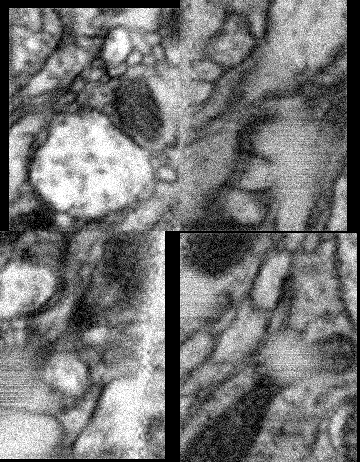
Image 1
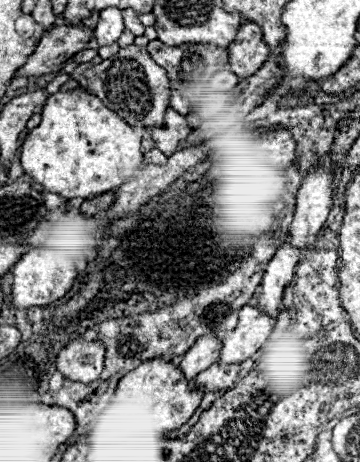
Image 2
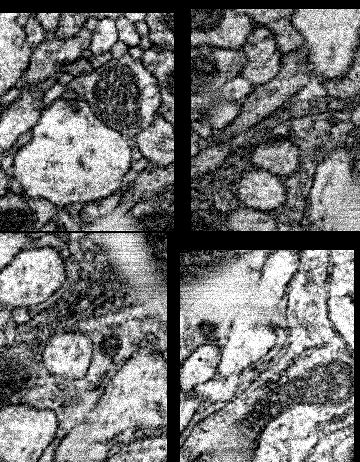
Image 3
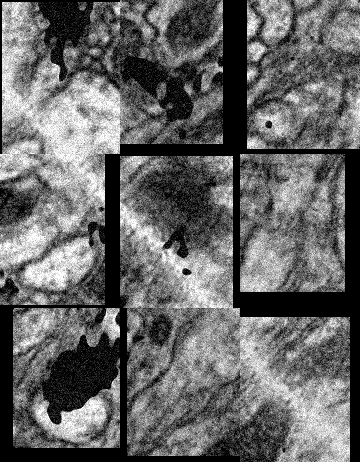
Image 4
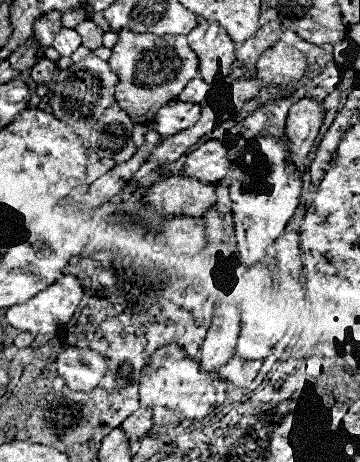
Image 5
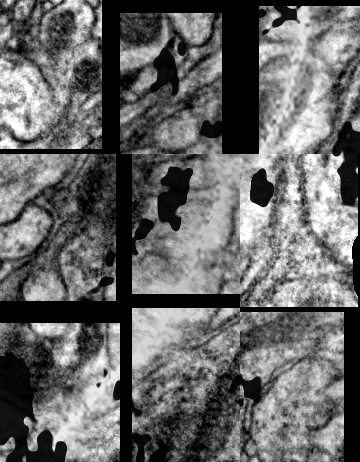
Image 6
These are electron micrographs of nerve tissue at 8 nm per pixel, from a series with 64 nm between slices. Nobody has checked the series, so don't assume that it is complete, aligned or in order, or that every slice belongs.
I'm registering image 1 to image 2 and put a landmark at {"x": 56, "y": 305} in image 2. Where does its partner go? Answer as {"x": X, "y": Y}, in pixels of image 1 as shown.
{"x": 39, "y": 312}

